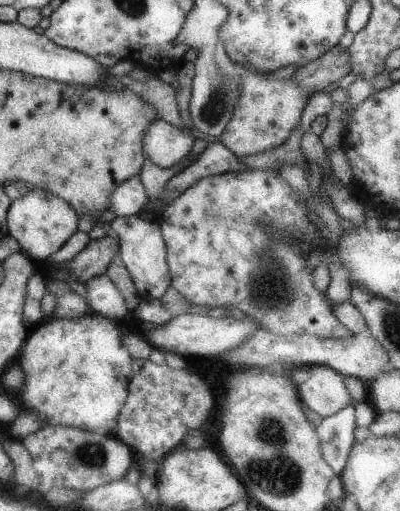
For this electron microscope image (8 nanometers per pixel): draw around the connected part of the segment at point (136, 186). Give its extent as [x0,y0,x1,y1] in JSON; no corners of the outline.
[109,176,148,216]

